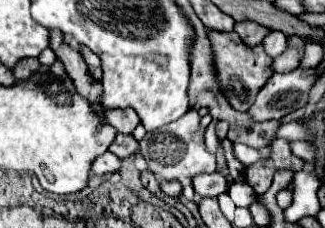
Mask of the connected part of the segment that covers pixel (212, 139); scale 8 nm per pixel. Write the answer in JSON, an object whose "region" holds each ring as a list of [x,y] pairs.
{"region":[[[213,119],[205,131],[205,145],[206,149],[211,153],[215,154],[219,145],[219,138],[216,134],[216,123],[218,120]]]}

